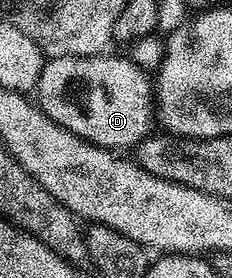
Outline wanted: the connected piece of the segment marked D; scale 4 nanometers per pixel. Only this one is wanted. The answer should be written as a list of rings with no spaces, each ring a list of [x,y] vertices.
[[[112,53],[98,55],[56,55],[48,58],[41,69],[37,88],[38,107],[57,125],[69,133],[96,143],[98,147],[108,149],[134,149],[146,135],[152,134],[157,119],[157,108],[153,94],[153,79],[148,72],[129,57],[123,59]]]

